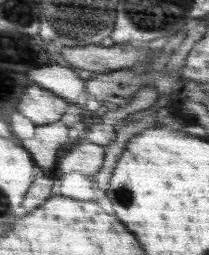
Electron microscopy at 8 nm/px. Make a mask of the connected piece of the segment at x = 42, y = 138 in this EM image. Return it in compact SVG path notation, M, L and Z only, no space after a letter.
M59 122L37 126L37 134L33 138L23 141L23 145L31 151L41 172L53 174L60 165L59 152L71 146L69 126Z

